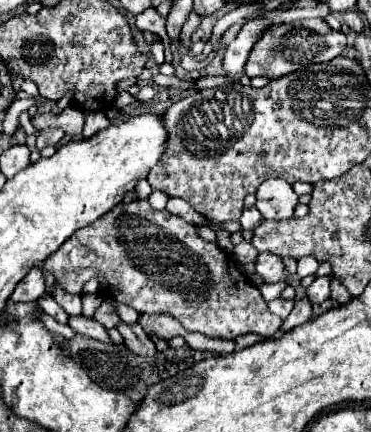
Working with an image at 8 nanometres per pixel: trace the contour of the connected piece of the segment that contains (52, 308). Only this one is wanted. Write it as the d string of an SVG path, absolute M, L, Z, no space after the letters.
M42 297L40 301L38 301L38 305L42 307L42 311L44 313L48 313L48 315L52 315L58 323L62 323L62 325L68 325L68 315L66 315L66 311L52 299L52 297Z

